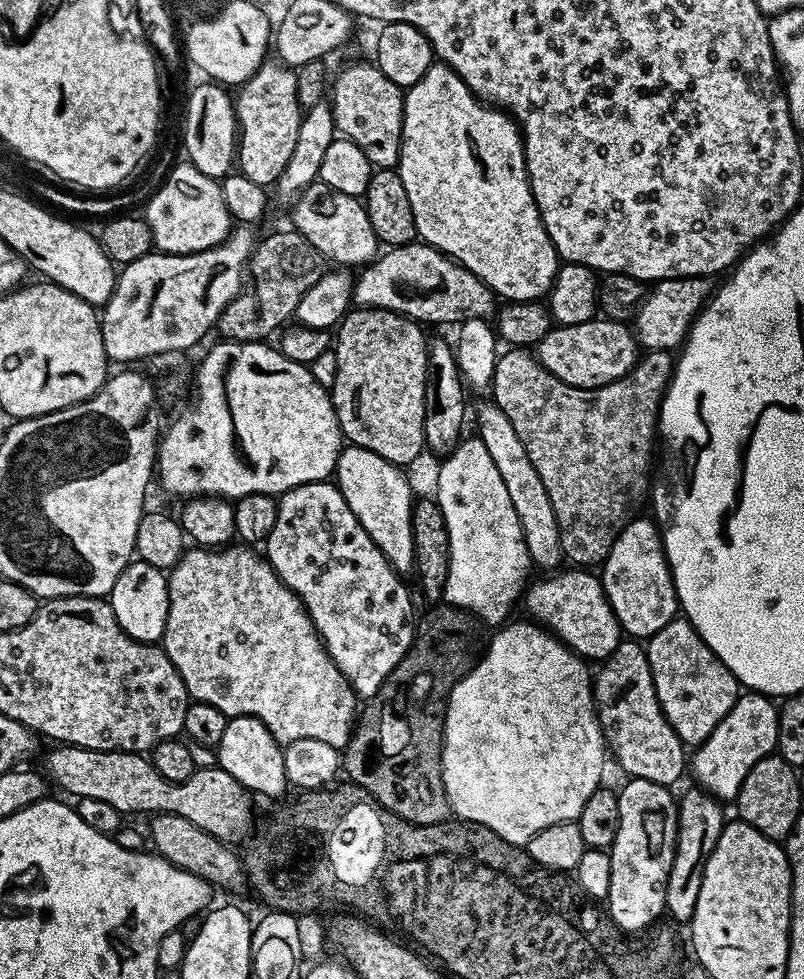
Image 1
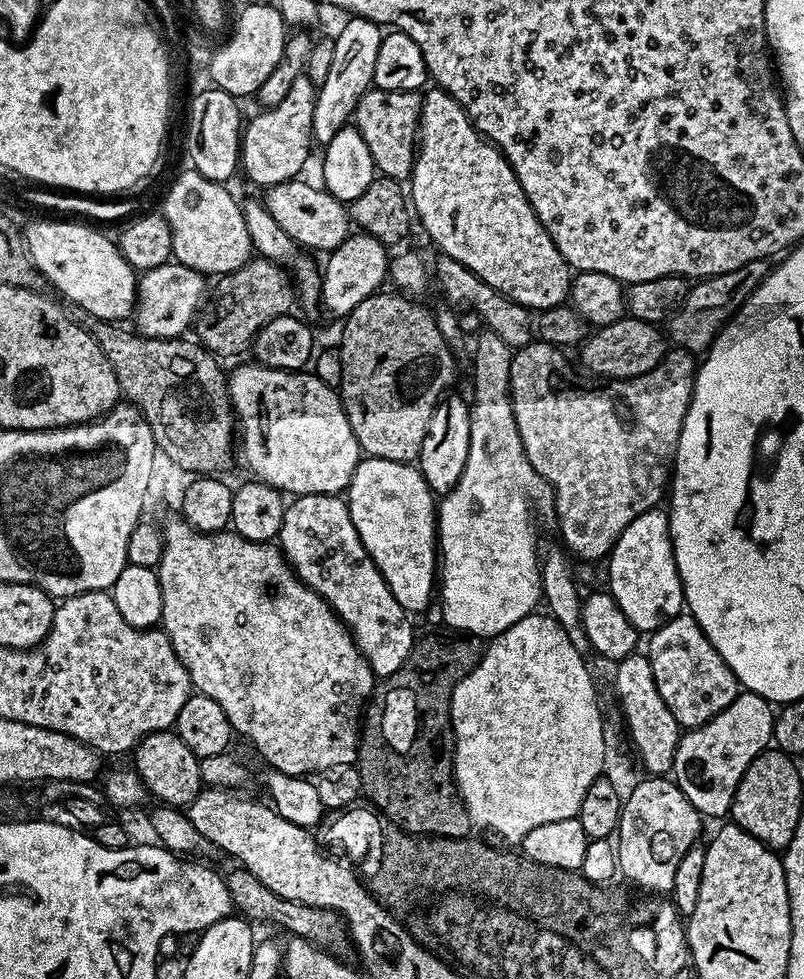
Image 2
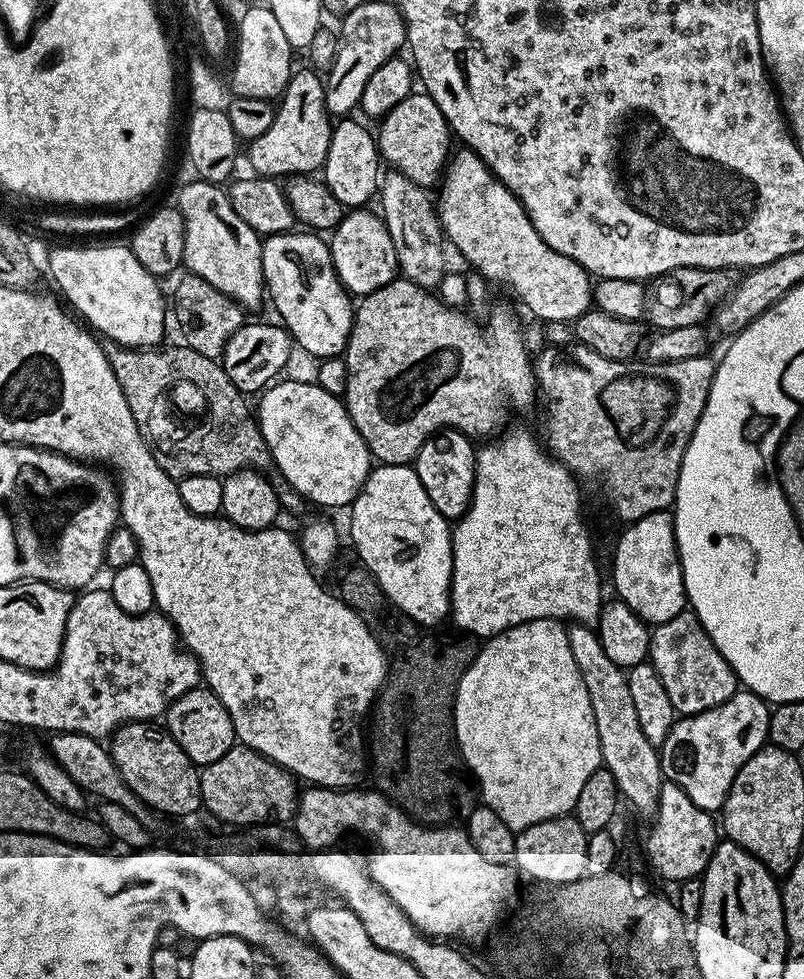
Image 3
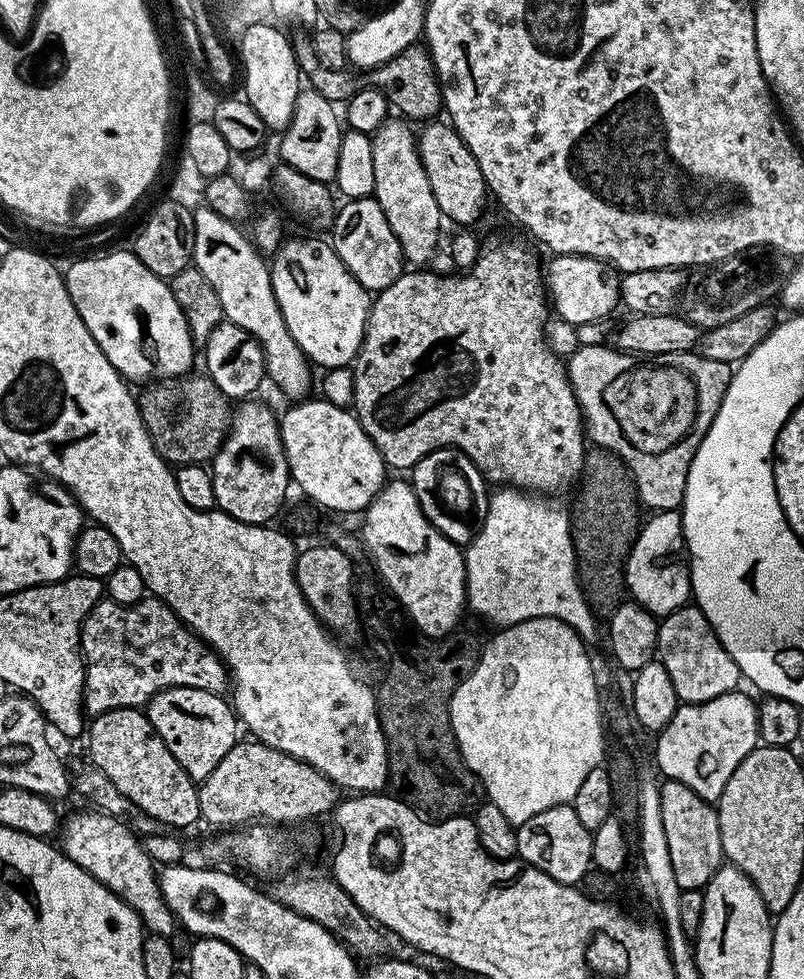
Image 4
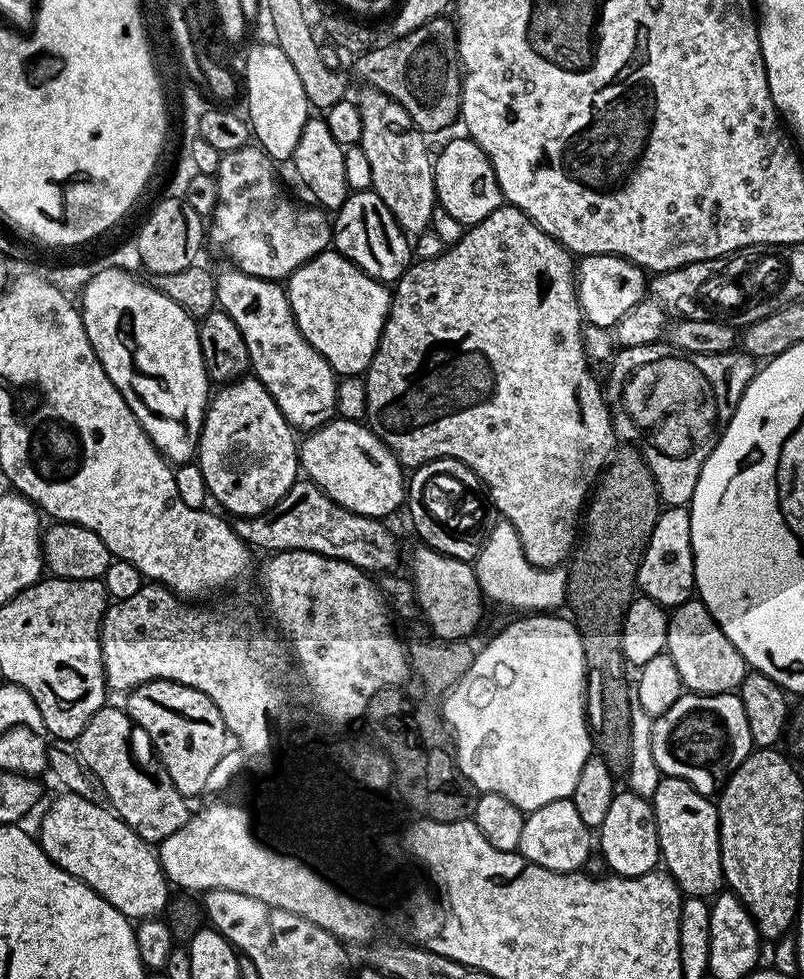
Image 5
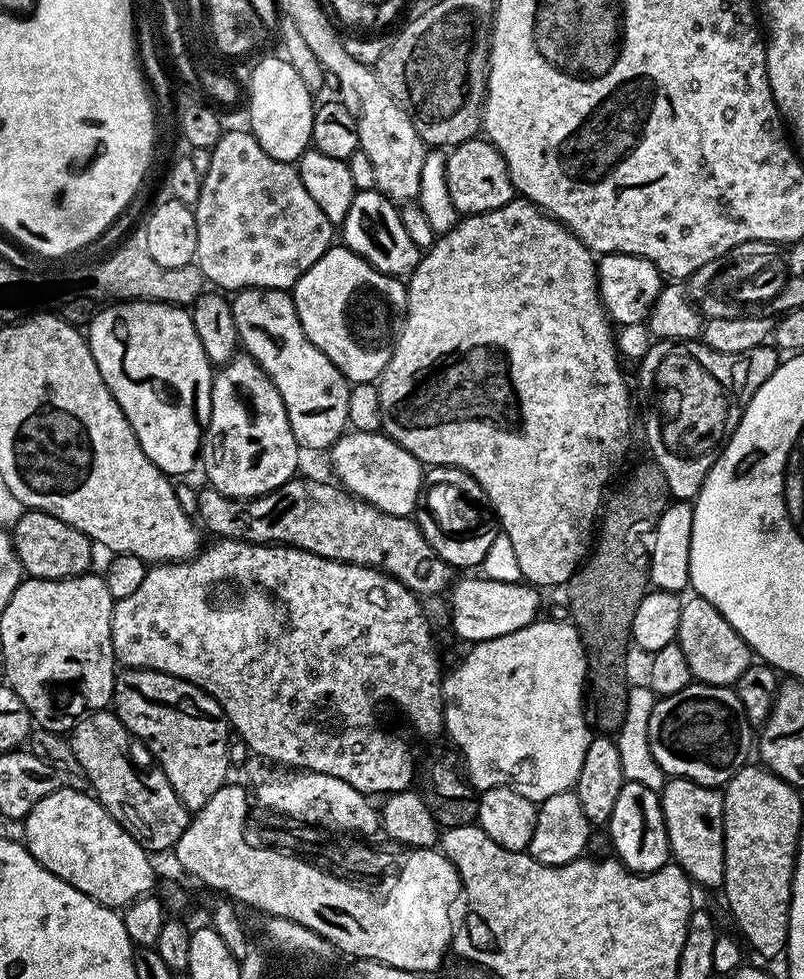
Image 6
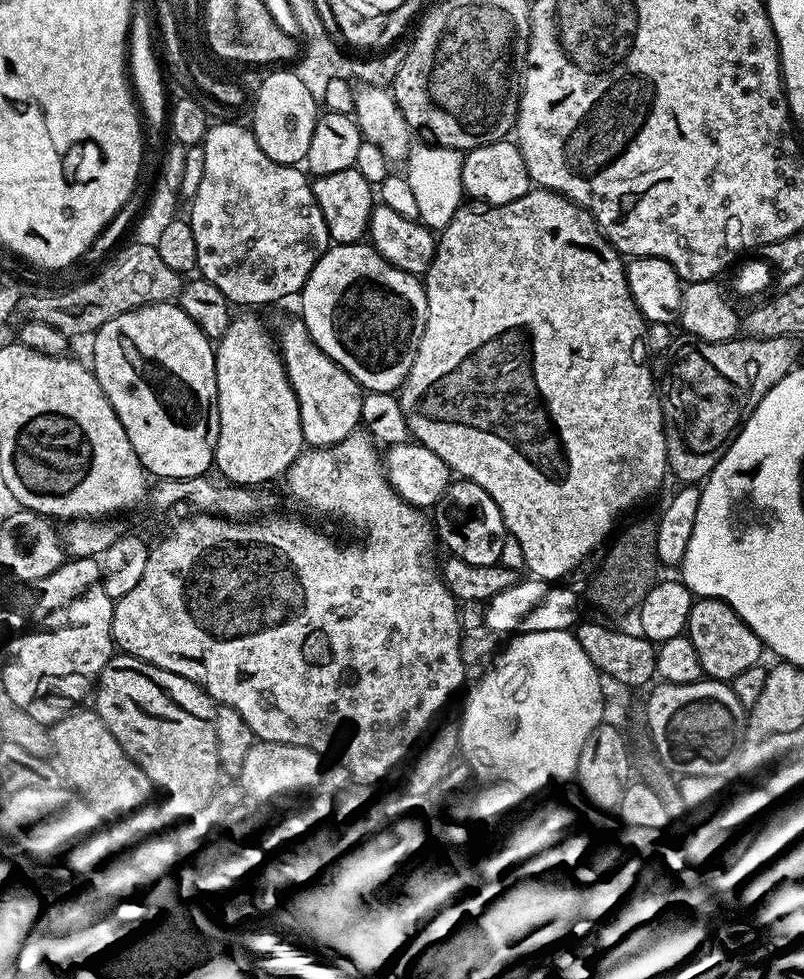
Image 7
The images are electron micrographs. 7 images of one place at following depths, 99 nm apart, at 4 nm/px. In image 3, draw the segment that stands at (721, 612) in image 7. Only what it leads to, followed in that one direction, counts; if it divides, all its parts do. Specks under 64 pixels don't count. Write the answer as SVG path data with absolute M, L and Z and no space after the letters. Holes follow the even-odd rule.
M679 612L674 618L670 618L670 622L655 625L651 633L648 660L654 666L658 678L662 678L670 706L674 706L677 714L693 716L714 706L722 706L722 702L726 702L738 691L736 671L728 665L718 646L714 646L695 612Z

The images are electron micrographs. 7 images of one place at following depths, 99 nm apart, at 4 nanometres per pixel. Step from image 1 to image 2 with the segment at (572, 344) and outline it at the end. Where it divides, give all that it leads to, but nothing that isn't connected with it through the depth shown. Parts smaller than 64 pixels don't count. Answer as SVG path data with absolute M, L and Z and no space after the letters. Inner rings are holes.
M625 315L606 326L596 328L593 333L593 336L591 333L578 348L581 364L579 367L585 373L593 372L593 374L588 373L593 377L604 380L629 380L654 370L654 366L664 361L666 336L657 325L647 324L634 319L633 316Z

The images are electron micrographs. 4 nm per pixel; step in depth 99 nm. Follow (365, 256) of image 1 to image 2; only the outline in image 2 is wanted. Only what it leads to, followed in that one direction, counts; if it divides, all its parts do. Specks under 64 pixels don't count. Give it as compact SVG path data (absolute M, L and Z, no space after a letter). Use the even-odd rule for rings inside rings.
M297 178L271 185L265 192L268 193L262 196L262 203L266 210L270 212L274 222L278 222L278 226L282 226L282 230L286 230L286 234L290 234L292 241L299 244L301 249L317 248L321 254L327 254L350 235L347 207L341 201L335 200L323 187L315 188L314 185L307 184L304 178Z

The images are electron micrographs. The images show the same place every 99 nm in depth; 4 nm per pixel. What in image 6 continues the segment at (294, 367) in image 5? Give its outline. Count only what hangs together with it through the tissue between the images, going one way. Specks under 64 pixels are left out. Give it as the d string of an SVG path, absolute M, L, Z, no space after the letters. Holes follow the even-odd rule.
M244 288L231 297L234 310L234 326L238 326L238 334L243 351L262 366L262 370L274 382L278 394L282 394L282 402L286 406L286 418L290 418L290 430L294 430L294 438L301 449L320 452L331 449L339 436L344 435L349 427L348 415L350 414L350 382L310 342L304 332L300 319L296 313L296 301L293 300L291 291L282 288Z

